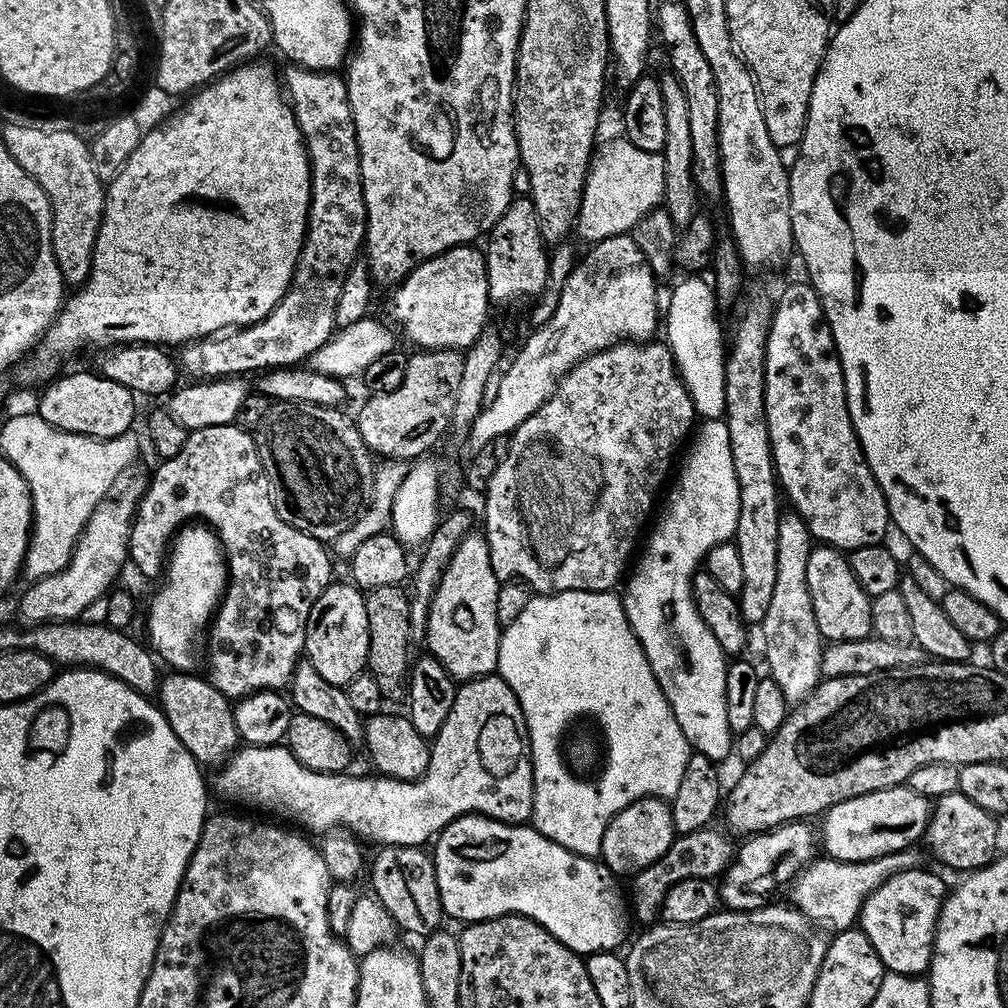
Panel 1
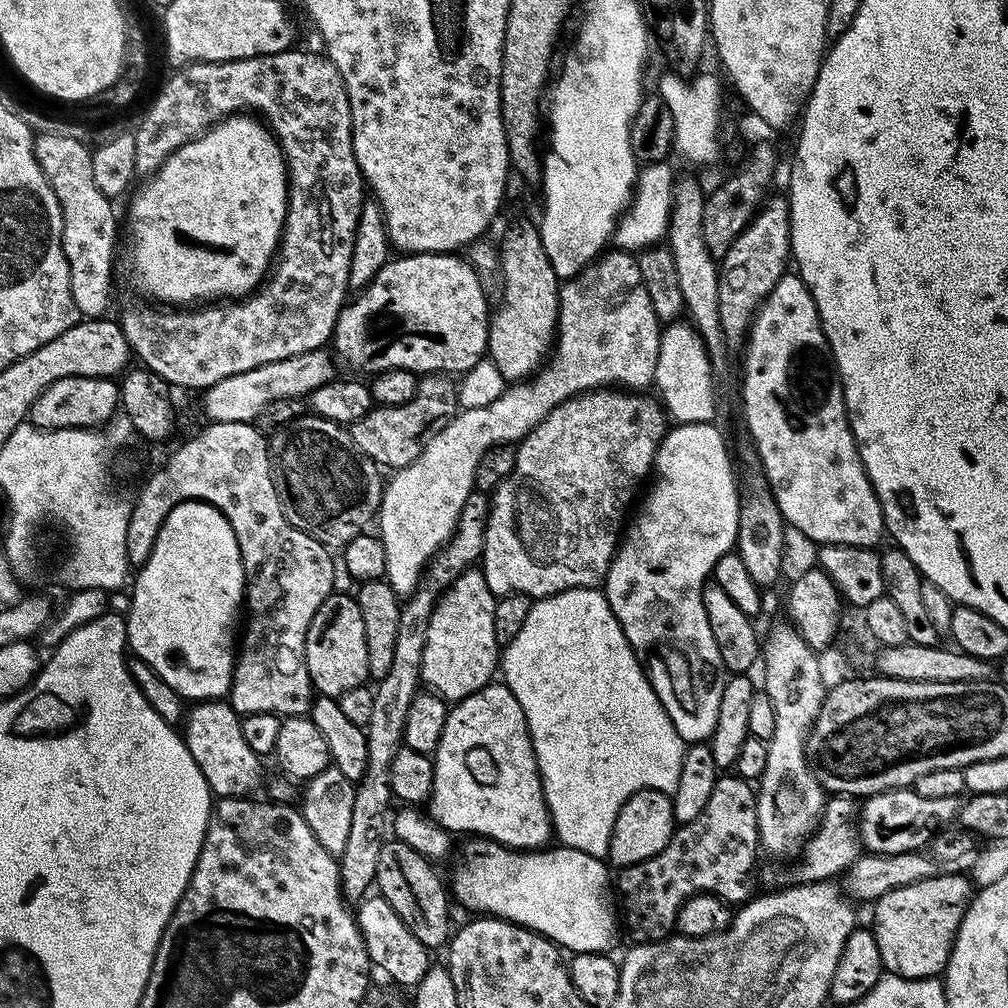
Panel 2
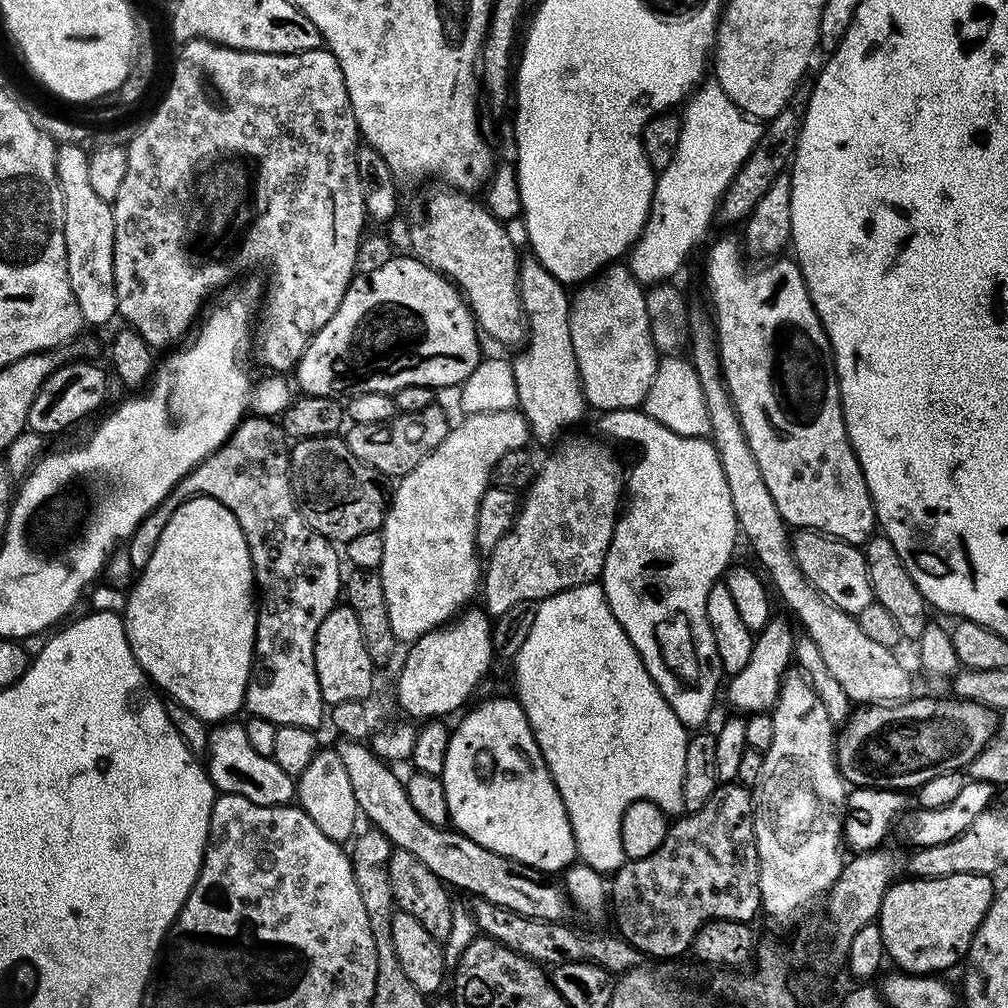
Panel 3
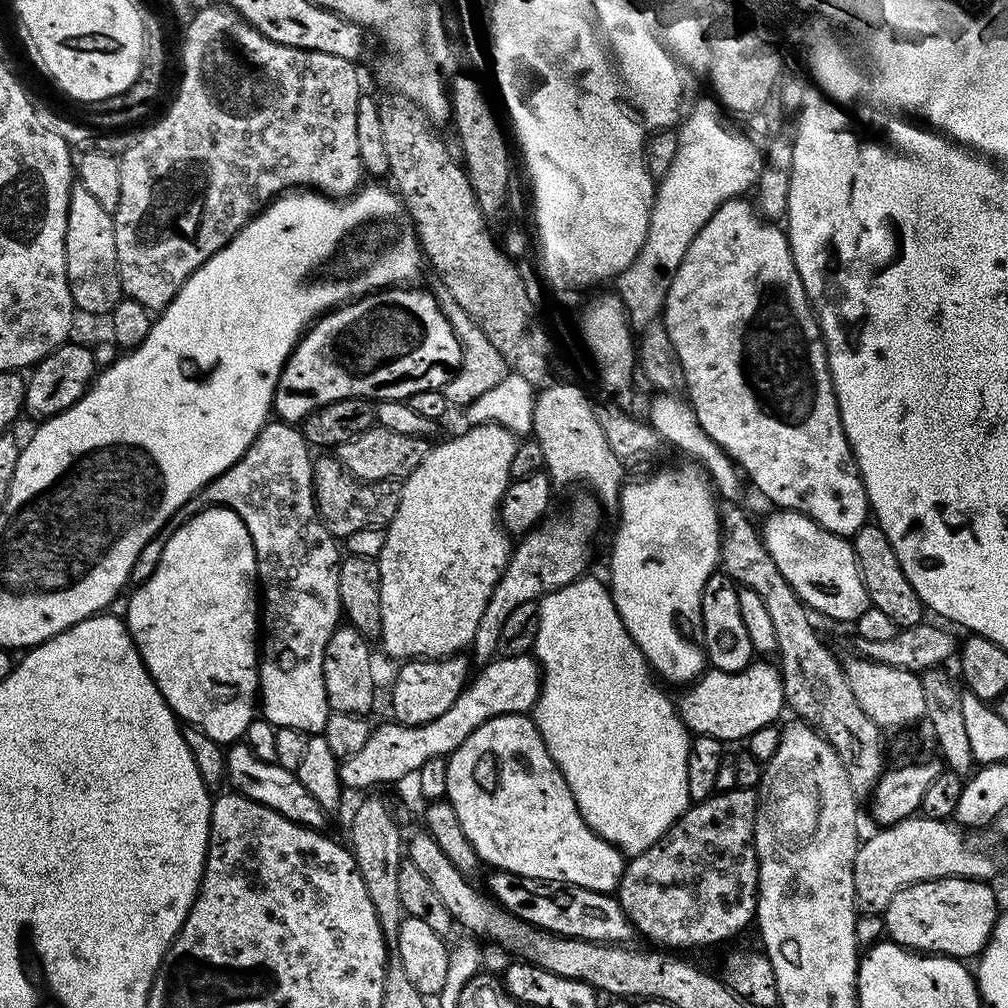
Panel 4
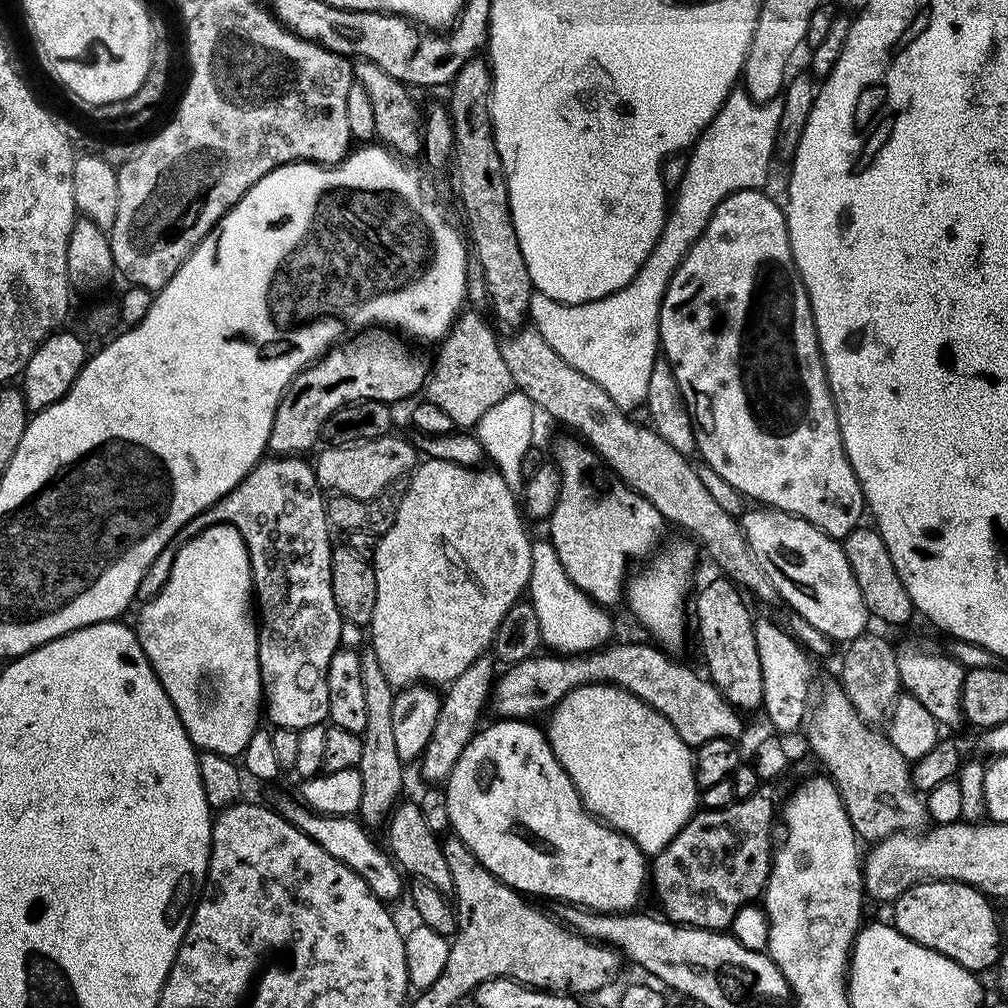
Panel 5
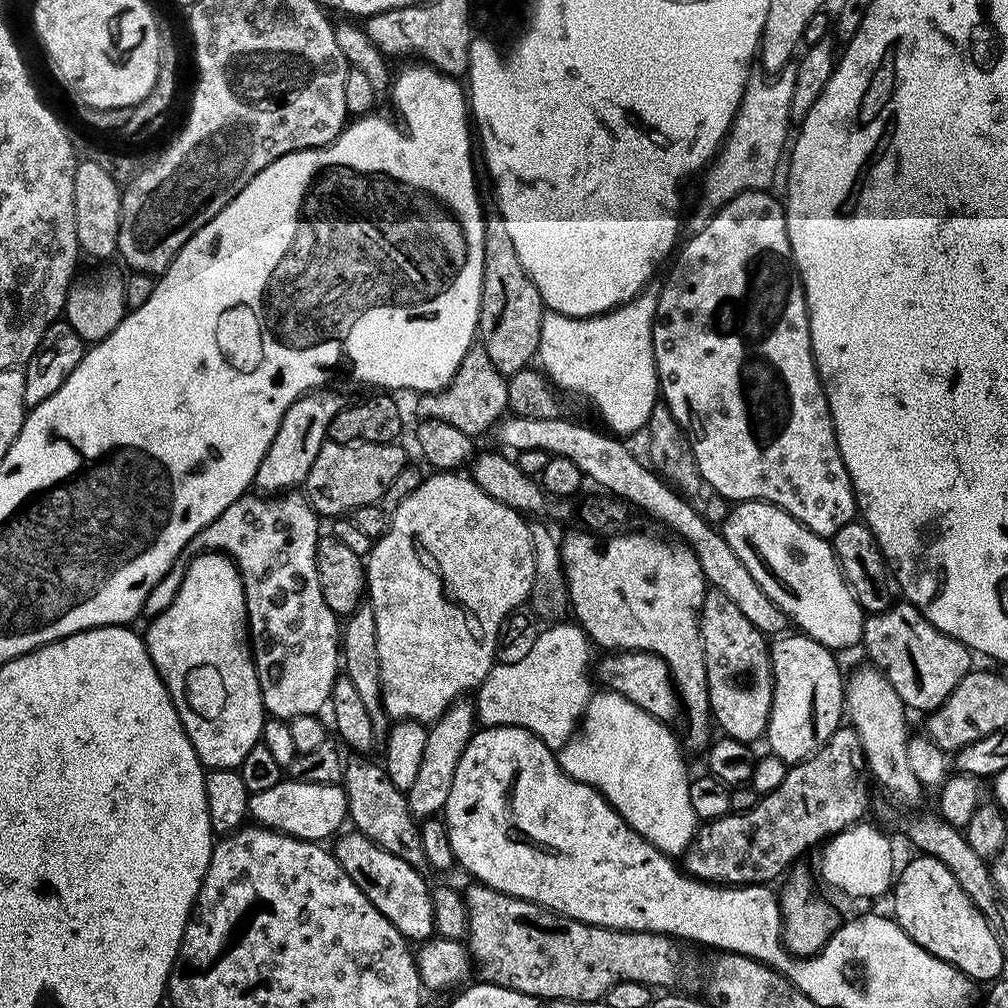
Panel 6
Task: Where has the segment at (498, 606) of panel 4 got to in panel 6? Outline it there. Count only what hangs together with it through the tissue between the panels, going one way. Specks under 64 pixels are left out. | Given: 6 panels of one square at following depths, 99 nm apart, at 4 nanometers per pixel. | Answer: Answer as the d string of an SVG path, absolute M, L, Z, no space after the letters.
M468 698L455 700L444 715L428 728L426 750L422 754L421 764L418 765L418 778L414 778L414 786L406 789L408 805L413 816L436 818L443 813L450 798L450 786L454 786L454 770L458 770L458 762L477 728L476 706Z

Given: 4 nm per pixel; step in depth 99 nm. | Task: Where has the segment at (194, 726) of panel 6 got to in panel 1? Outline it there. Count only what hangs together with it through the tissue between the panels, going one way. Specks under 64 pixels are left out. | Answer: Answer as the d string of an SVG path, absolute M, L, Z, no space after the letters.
M188 524L181 527L171 541L170 551L166 556L166 567L162 572L163 576L164 581L161 582L160 589L153 594L152 601L148 604L148 637L146 640L151 651L163 663L165 660L169 664L167 666L169 669L186 672L195 669L196 643L199 640L201 643L216 606L224 594L226 561L215 532L202 524Z

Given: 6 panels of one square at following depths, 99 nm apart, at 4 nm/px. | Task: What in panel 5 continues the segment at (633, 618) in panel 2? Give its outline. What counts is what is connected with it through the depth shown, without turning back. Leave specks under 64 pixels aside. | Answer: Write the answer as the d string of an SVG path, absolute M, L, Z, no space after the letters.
M672 544L666 548L657 551L647 561L649 564L627 581L626 605L659 647L673 650L684 644L684 599L688 596L688 579L696 564L696 552L688 544Z

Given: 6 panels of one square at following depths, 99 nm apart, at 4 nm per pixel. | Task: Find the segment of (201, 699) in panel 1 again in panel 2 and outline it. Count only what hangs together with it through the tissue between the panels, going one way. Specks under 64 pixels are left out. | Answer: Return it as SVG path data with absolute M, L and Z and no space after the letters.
M223 699L201 700L187 709L182 721L184 744L190 750L190 758L198 762L198 770L208 783L208 789L216 798L248 798L264 776L262 758L242 738L242 717Z

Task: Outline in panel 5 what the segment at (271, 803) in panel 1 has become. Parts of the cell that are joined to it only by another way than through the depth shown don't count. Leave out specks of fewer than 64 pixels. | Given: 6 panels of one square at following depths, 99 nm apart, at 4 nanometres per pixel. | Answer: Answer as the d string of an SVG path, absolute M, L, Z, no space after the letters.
M503 718L492 724L481 727L473 736L472 741L466 746L466 750L462 750L462 754L458 758L458 762L454 766L454 770L448 776L446 781L446 795L448 797L448 823L451 831L463 842L467 848L476 855L482 862L482 866L486 866L486 870L490 870L490 874L494 874L503 884L509 884L511 888L516 889L521 894L527 894L529 897L549 896L552 900L564 900L565 905L579 906L594 912L631 912L637 907L636 904L643 894L644 888L646 892L646 881L650 876L650 864L646 859L640 847L622 833L617 832L614 828L609 828L603 820L596 819L584 804L580 801L578 790L574 786L572 779L566 774L566 770L562 770L562 766L558 762L558 758L554 754L554 750L550 746L547 735L543 731L540 732L535 728L535 723L528 720L506 720Z

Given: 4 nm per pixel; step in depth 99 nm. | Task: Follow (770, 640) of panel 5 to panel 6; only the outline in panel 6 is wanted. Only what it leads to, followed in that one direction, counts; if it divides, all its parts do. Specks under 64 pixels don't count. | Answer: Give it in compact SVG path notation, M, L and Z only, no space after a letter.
M803 634L781 635L770 644L774 698L768 719L766 741L771 755L791 766L809 760L841 727L845 715L845 677L840 677L833 649Z

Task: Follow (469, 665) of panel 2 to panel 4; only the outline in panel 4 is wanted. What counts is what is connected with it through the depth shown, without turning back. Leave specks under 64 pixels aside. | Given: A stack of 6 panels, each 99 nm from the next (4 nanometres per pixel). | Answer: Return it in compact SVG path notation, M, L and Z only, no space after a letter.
M463 655L446 656L442 660L405 660L396 672L396 681L392 684L392 716L397 724L418 726L438 718L438 714L450 710L462 694L470 679L468 664Z

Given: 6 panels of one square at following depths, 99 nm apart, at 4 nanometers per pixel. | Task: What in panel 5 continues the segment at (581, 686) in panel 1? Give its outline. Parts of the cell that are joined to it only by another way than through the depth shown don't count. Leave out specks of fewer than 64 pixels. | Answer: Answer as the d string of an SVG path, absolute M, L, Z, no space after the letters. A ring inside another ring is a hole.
M547 538L538 539L532 546L532 573L528 579L527 591L530 602L538 614L540 638L548 644L556 654L583 654L595 652L613 639L612 620L608 617L609 609L593 602L562 570L562 562L558 562L558 554L552 541ZM587 684L570 690L551 709L546 735L562 770L574 782L584 807L609 828L629 836L645 857L654 858L686 826L698 808L694 752L658 710L616 684Z

